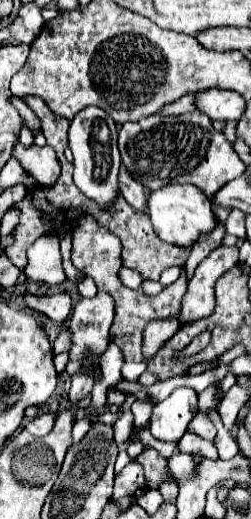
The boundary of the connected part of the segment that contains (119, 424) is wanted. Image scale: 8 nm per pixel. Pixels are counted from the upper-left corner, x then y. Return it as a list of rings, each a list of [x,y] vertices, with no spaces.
[[[128,393],[128,399],[126,399],[120,407],[123,415],[113,425],[114,441],[116,441],[117,445],[121,445],[130,439],[134,420],[130,408],[134,399],[136,399],[136,397],[134,397],[132,393]]]

